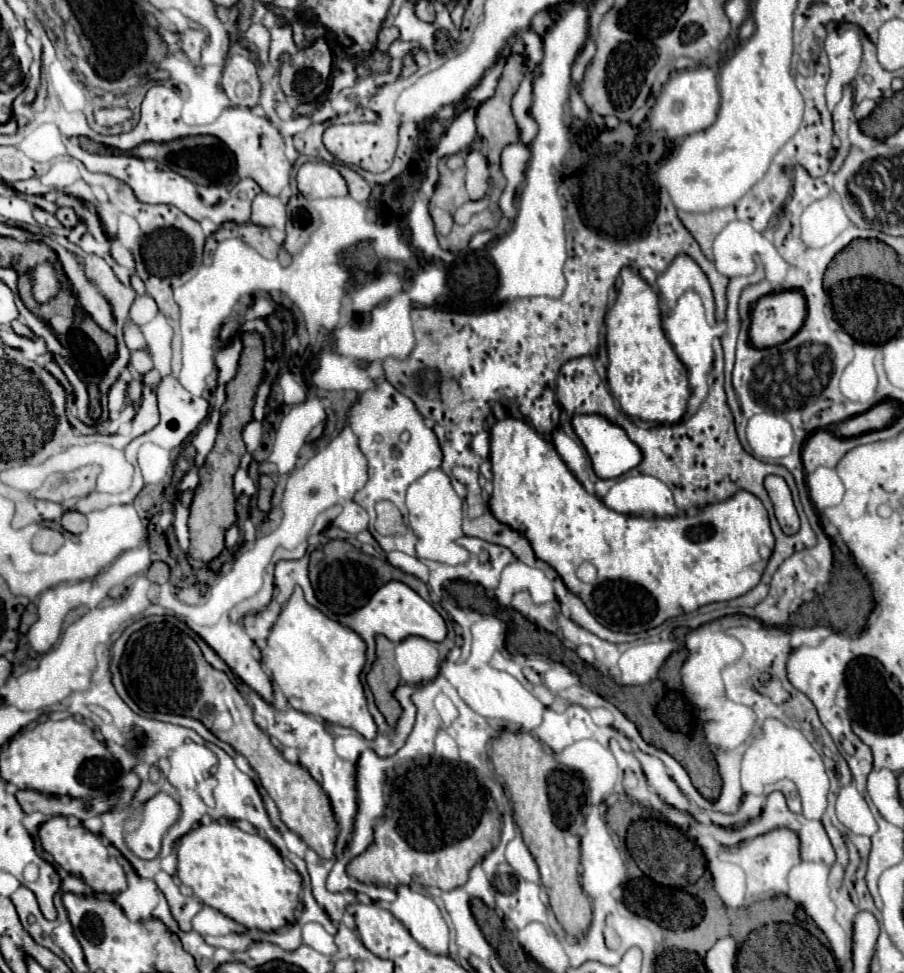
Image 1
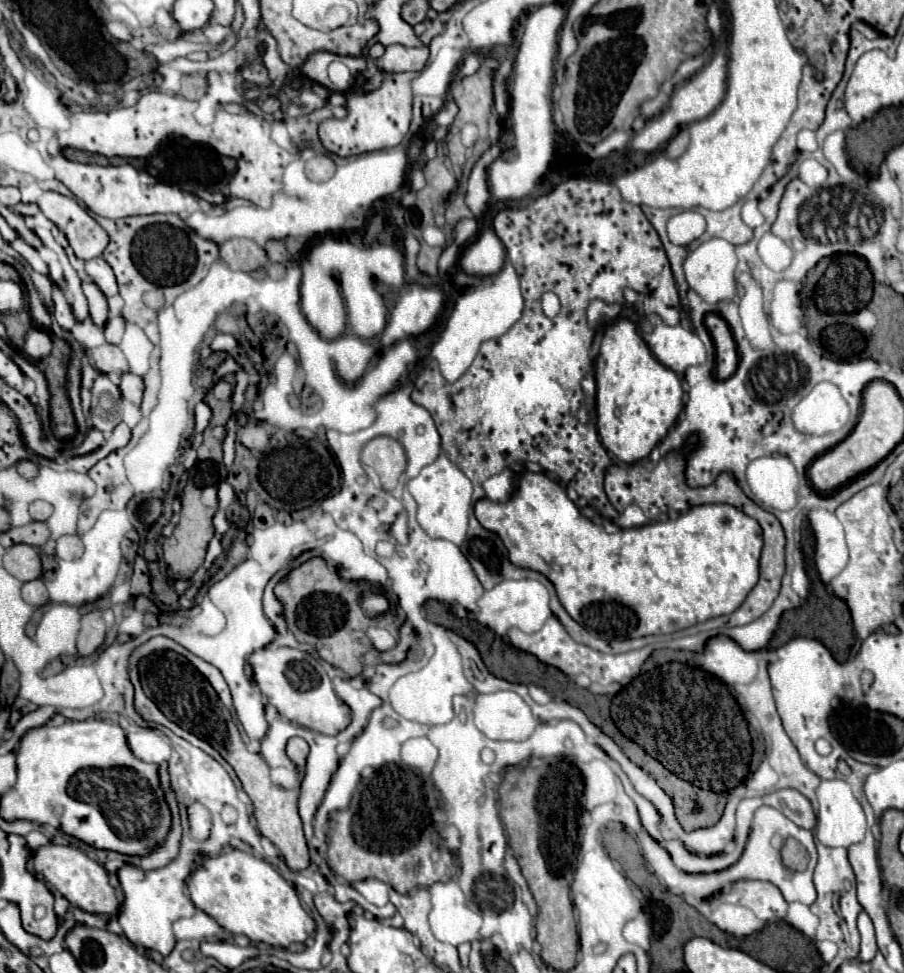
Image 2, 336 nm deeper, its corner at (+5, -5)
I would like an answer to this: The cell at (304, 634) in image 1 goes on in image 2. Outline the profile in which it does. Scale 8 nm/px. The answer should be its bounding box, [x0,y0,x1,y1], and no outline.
[249,647,351,735]

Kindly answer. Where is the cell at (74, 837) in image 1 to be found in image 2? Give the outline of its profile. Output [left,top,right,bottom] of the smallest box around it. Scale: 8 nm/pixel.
[33,845,119,915]

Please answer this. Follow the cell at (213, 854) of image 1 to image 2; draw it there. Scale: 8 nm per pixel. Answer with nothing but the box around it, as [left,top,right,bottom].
[187,849,315,947]

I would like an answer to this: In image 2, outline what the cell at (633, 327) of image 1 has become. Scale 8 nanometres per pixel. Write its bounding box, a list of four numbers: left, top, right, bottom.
[595,319,683,465]

